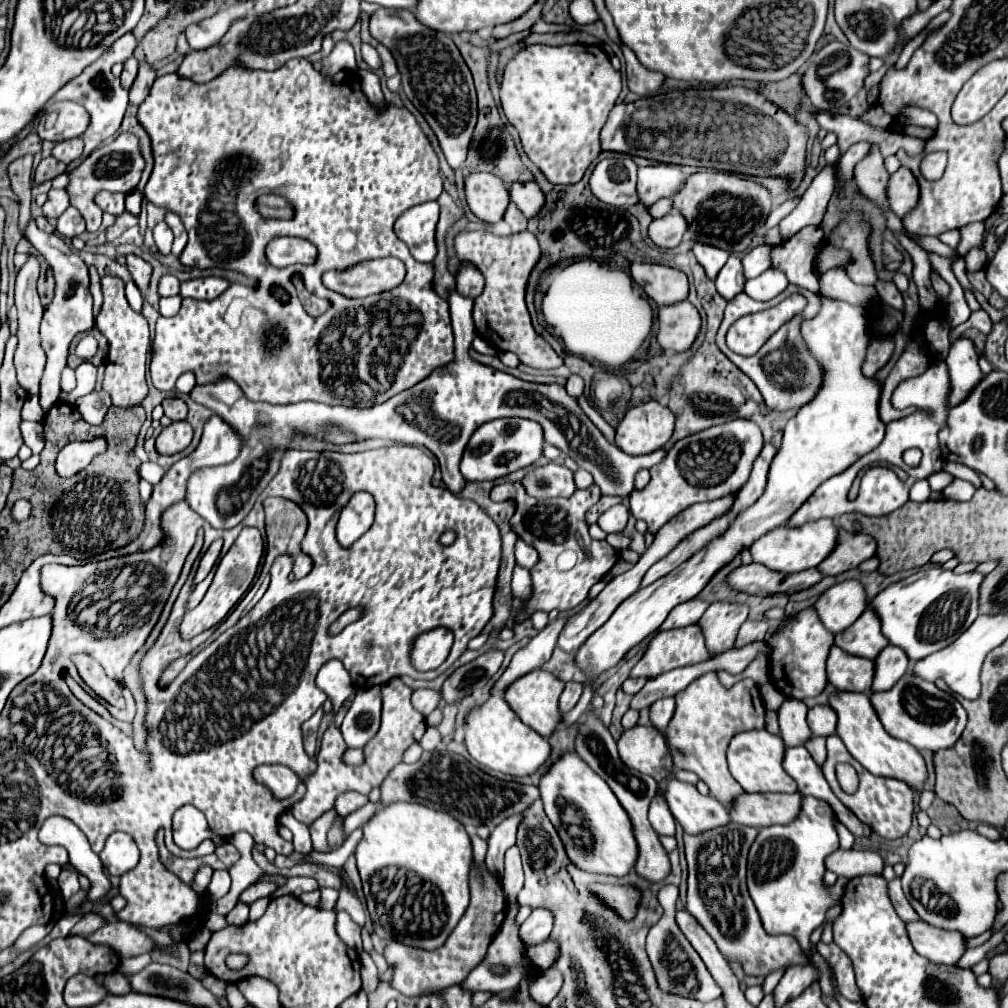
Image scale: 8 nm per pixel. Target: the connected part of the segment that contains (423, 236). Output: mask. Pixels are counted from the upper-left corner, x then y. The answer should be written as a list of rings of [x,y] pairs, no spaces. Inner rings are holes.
[[[424,202],[406,210],[396,222],[396,234],[406,242],[418,262],[436,258],[436,224],[440,216],[438,202]]]

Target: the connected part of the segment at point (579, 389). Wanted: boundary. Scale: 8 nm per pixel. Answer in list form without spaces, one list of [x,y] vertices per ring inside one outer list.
[[[572,374],[568,380],[566,380],[566,390],[568,390],[568,394],[570,396],[580,396],[582,392],[584,392],[584,380],[580,378],[580,376],[576,376],[576,374]]]

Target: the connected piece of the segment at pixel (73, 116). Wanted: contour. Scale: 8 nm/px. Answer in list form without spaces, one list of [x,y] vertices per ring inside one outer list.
[[[54,102],[46,108],[36,132],[42,140],[72,140],[80,138],[90,126],[88,112],[74,102]]]

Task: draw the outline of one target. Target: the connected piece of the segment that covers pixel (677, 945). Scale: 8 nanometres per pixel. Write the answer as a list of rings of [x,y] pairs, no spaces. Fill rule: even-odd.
[[[672,884],[664,886],[658,892],[658,900],[664,908],[664,916],[648,932],[646,952],[648,952],[648,958],[652,962],[652,968],[654,968],[656,982],[660,986],[660,990],[668,992],[668,994],[680,994],[684,998],[696,998],[700,1002],[710,1002],[714,998],[720,998],[720,988],[716,986],[716,982],[708,974],[702,958],[696,954],[696,950],[692,950],[690,942],[684,938],[684,934],[680,932],[680,928],[676,924],[674,914],[676,914],[678,886],[672,886]]]

